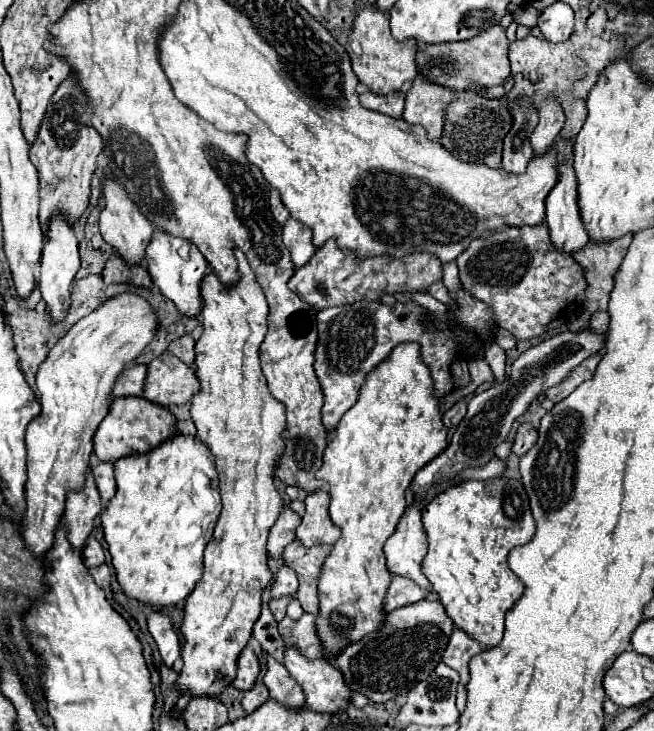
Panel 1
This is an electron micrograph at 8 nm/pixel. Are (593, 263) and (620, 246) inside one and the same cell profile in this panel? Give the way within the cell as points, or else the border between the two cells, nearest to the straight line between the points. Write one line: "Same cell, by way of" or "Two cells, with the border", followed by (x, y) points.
Same cell, by way of (605, 264)

